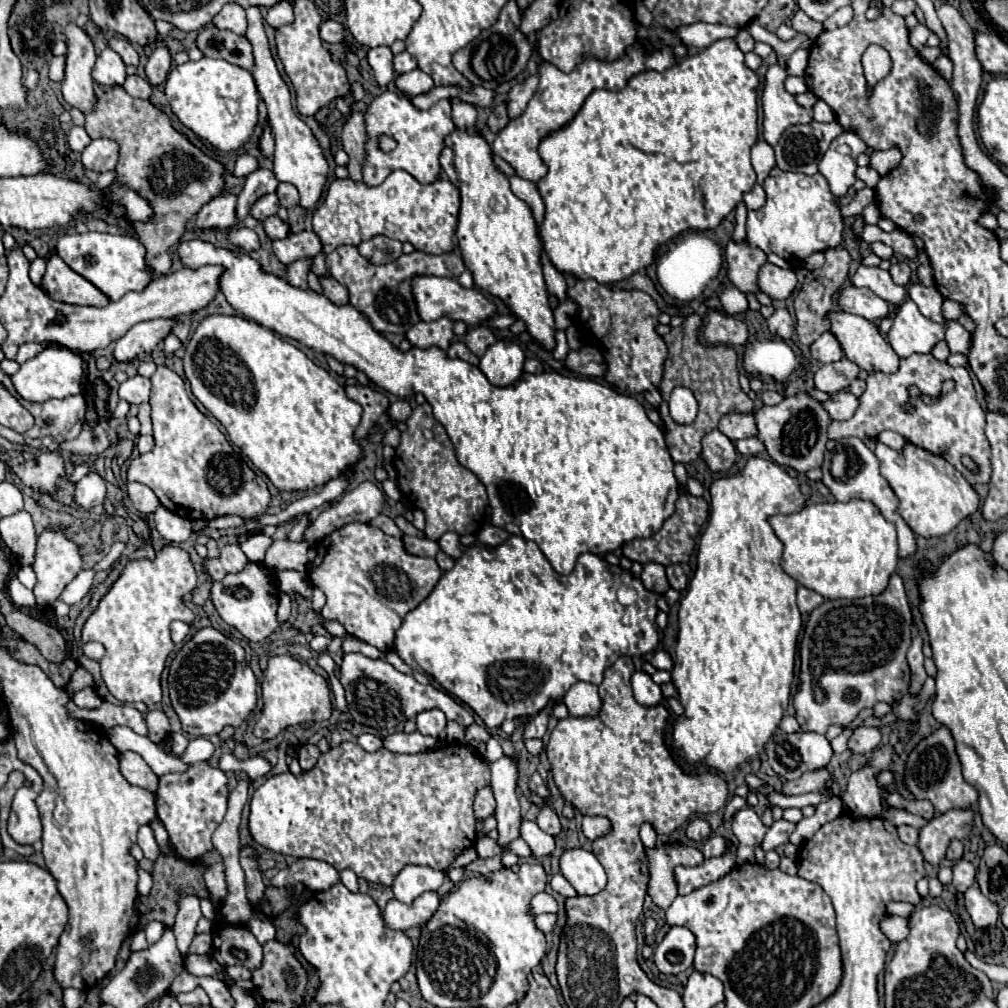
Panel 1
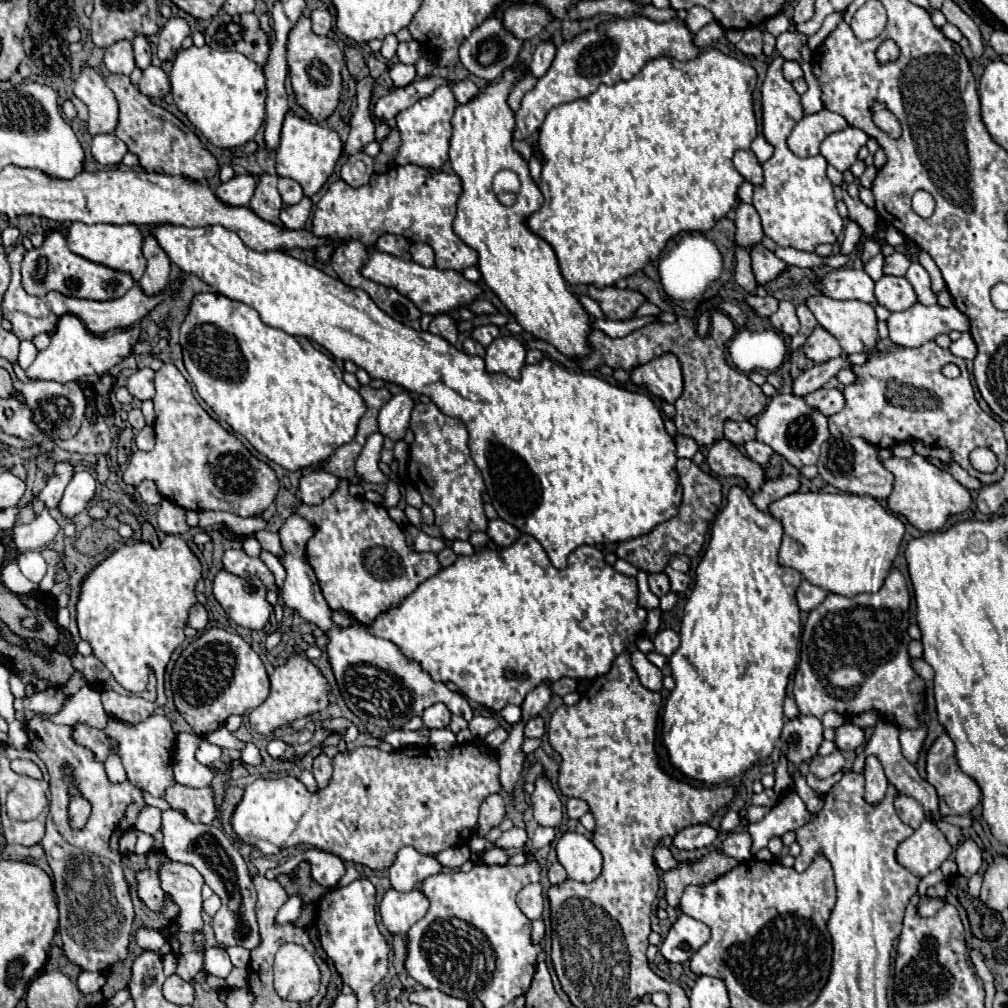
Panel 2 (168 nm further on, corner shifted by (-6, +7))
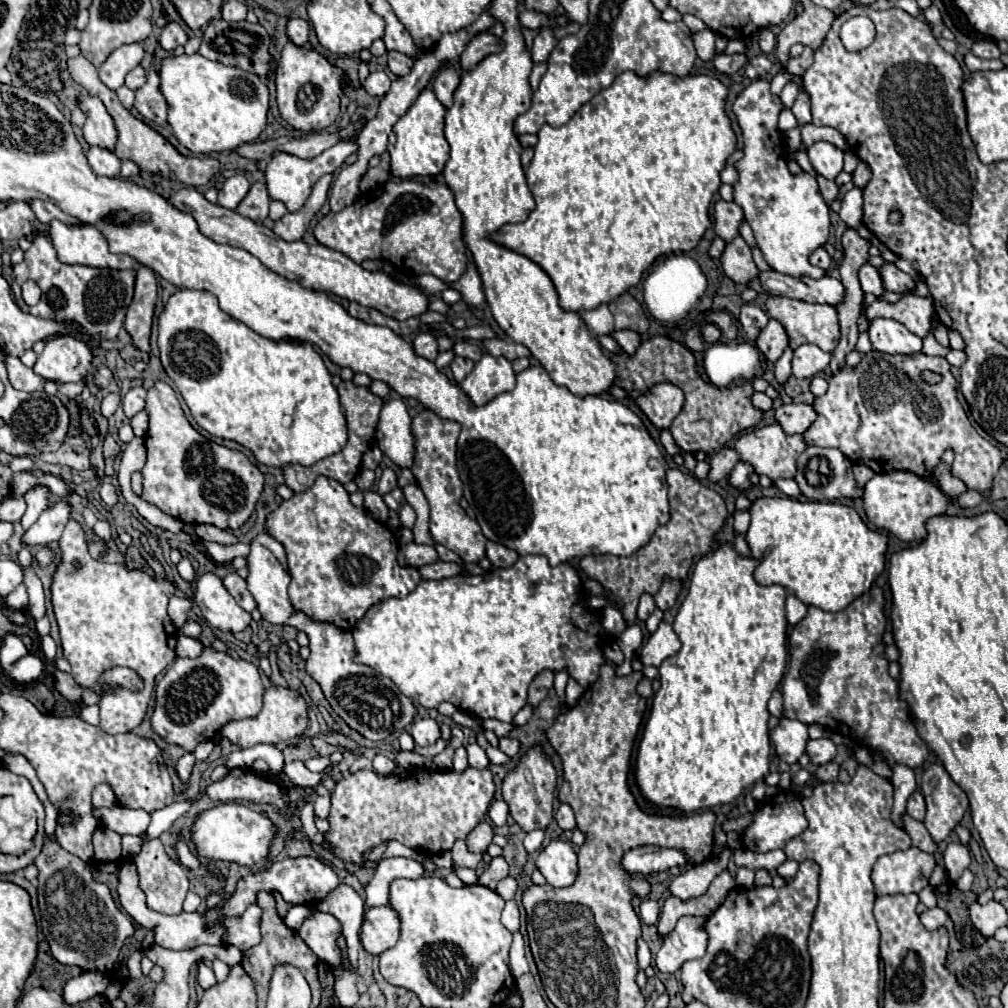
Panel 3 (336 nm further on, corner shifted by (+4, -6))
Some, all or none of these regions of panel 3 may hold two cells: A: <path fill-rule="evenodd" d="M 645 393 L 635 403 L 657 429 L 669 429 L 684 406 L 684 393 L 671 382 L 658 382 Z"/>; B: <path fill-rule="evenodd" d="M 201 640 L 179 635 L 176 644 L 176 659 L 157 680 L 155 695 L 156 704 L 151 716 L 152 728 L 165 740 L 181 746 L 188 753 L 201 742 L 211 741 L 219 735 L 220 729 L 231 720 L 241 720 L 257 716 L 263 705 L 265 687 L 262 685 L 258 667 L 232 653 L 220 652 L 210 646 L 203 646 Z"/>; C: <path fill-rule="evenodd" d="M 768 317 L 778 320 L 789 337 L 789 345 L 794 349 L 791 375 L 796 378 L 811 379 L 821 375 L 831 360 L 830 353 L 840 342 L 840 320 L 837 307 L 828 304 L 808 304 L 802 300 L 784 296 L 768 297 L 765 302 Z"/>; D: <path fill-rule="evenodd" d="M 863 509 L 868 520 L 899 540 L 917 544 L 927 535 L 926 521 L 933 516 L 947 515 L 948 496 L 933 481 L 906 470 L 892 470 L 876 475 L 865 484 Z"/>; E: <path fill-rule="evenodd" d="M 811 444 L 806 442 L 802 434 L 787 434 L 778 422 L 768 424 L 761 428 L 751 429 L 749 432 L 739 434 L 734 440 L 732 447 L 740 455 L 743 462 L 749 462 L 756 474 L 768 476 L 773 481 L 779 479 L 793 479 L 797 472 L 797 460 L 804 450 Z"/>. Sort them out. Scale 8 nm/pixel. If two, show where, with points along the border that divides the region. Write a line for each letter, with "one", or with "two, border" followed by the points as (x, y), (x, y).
A: one
B: two, border (203, 646), (201, 652), (196, 657), (176, 657)
C: two, border (794, 349), (804, 342), (809, 342), (818, 345), (829, 353)
D: one
E: one

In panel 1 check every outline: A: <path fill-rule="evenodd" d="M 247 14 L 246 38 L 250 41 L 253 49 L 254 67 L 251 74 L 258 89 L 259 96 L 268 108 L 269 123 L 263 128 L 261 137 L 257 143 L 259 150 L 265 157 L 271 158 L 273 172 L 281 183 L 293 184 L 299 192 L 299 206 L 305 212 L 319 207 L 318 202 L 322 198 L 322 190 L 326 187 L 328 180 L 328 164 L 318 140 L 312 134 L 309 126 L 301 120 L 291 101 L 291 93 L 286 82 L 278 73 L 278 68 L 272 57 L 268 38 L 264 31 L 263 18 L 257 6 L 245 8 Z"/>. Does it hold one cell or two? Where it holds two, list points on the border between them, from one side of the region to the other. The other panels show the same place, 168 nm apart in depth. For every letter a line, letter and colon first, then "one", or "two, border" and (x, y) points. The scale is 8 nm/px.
A: two, border (268, 123), (273, 139), (271, 157)

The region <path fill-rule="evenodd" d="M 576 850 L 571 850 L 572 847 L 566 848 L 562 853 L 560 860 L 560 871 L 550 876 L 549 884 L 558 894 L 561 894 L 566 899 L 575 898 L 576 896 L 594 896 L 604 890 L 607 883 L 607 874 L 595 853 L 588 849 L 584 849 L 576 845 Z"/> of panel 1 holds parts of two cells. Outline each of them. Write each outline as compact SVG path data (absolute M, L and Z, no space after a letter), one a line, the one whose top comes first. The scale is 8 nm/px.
M576 845L576 850L572 847L566 848L560 860L560 871L564 878L570 882L576 893L580 896L594 896L604 890L607 883L607 874L595 853Z
M556 873L550 876L549 884L554 892L561 894L566 899L575 898L579 895L576 893L576 890L574 890L573 886L570 885L570 882L568 882L568 880L566 880L561 873Z

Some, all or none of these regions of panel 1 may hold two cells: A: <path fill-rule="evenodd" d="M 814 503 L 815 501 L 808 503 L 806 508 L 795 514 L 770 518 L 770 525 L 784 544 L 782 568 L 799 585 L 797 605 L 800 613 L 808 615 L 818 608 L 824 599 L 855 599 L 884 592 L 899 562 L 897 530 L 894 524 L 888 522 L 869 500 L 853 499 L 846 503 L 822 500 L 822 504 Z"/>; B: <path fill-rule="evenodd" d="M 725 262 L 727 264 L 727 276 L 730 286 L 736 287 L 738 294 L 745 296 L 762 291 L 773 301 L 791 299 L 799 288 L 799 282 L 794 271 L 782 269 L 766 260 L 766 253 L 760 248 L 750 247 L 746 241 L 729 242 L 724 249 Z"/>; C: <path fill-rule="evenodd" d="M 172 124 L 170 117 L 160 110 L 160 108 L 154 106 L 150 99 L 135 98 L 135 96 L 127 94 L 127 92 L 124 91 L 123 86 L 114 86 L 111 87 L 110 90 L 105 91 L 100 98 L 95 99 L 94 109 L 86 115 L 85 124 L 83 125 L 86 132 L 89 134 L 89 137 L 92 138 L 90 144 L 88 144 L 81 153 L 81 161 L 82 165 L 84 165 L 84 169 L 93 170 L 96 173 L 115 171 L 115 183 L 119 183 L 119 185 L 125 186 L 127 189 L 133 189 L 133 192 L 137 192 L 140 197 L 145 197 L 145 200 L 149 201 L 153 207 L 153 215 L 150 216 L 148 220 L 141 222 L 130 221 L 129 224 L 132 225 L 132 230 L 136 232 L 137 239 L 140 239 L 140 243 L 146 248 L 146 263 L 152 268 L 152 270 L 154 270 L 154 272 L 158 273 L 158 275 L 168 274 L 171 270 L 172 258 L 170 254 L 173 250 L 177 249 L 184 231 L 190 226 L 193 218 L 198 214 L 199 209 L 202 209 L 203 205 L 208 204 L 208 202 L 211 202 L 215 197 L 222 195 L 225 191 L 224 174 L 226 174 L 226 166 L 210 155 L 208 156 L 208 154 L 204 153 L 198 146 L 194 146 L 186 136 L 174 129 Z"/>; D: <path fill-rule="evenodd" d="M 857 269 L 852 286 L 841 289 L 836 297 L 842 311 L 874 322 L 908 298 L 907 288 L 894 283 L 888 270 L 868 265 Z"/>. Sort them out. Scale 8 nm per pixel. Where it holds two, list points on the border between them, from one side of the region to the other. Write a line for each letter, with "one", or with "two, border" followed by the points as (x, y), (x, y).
A: two, border (799, 585), (813, 589), (825, 598)
B: two, border (767, 261), (758, 272), (757, 284), (759, 289)
C: two, border (92, 139), (105, 137), (111, 139), (118, 146), (118, 159), (114, 166), (115, 170)
D: two, border (852, 285), (867, 287), (894, 306)

